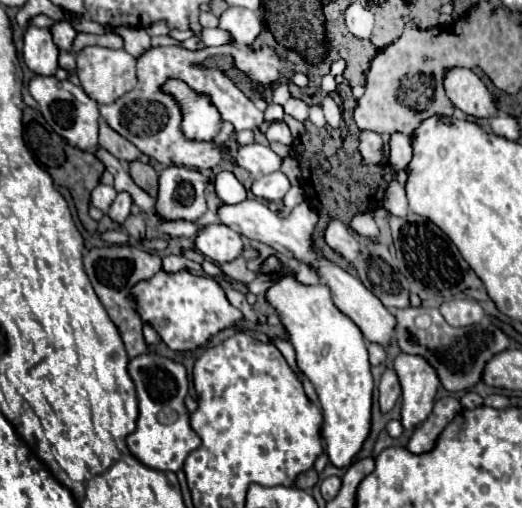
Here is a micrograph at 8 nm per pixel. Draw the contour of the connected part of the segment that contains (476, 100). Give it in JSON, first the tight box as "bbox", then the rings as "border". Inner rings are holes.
{"bbox":[443,67,495,117],"border":[[[451,67],[445,71],[443,87],[451,103],[459,107],[465,115],[473,117],[489,117],[495,113],[493,97],[483,85],[483,81],[465,67]]]}

